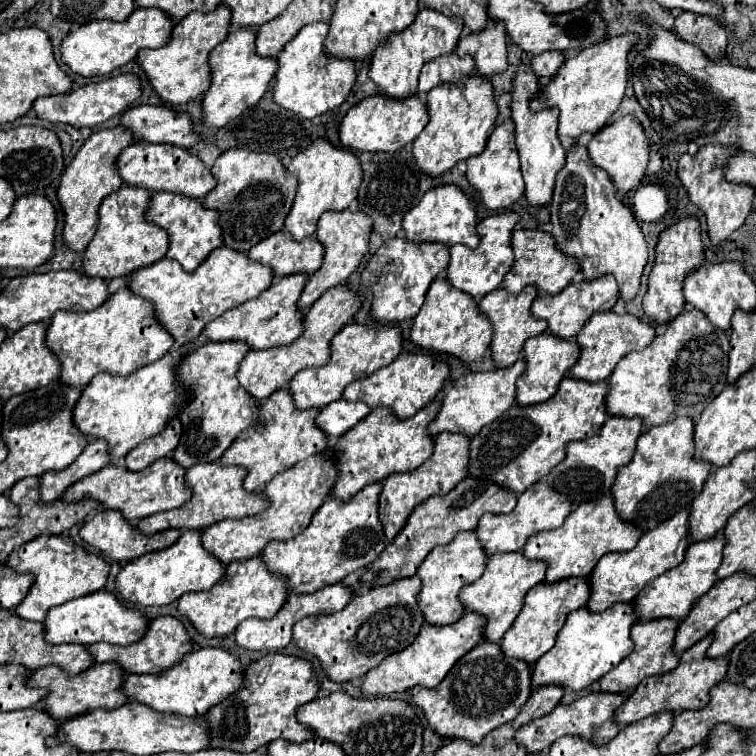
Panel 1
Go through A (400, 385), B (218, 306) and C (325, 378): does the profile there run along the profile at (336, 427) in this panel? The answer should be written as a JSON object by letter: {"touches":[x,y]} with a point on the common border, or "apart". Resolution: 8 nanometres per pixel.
{"A":{"touches":[356,401]},"B":"apart","C":{"touches":[328,404]}}

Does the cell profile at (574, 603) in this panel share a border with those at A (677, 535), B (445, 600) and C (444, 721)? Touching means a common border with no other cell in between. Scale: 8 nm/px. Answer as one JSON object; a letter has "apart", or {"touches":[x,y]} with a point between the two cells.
{"A":{"touches":[589,591]},"B":"apart","C":{"touches":[512,658]}}

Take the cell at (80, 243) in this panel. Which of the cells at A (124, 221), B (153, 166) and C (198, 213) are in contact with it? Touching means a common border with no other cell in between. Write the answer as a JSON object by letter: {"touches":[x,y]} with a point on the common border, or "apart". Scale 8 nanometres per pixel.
{"A":{"touches":[97,216]},"B":{"touches":[114,162]},"C":"apart"}

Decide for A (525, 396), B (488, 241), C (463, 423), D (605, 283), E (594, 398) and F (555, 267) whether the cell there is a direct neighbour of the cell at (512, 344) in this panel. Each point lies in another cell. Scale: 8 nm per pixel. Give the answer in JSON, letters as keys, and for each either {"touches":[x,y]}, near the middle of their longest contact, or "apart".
{"A":{"touches":[528,339]},"B":{"touches":[489,292]},"C":{"touches":[510,365]},"D":{"touches":[535,316]},"E":"apart","F":{"touches":[521,290]}}

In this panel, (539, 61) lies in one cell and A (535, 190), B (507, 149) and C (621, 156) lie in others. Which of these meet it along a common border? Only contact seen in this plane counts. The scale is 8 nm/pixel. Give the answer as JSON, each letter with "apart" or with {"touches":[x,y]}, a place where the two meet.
{"A":{"touches":[533,70]},"B":"apart","C":"apart"}

